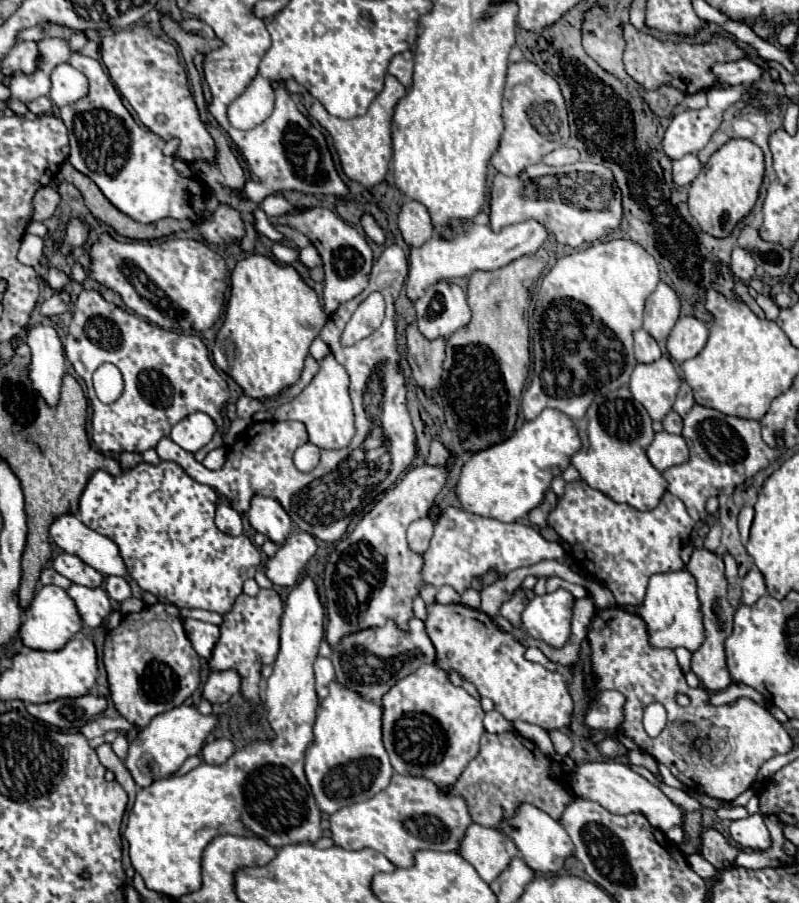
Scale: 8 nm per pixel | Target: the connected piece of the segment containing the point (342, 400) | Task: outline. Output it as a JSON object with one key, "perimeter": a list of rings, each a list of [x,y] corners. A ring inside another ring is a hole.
{"perimeter":[[[331,353],[319,359],[317,363],[319,363],[319,371],[313,377],[313,381],[291,403],[277,407],[273,411],[273,417],[279,421],[283,419],[301,421],[307,427],[309,441],[321,449],[341,449],[347,447],[351,437],[355,435],[353,407],[349,399],[349,377]]]}

